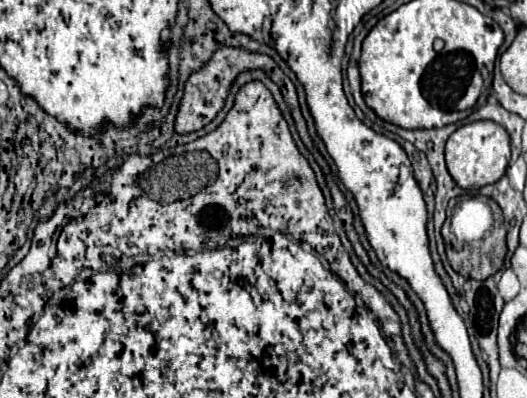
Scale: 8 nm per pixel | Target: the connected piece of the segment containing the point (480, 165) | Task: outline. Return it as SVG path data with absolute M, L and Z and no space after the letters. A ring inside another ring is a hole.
M478 120L462 124L446 142L448 172L454 178L454 182L464 190L482 188L498 182L506 172L508 160L510 160L510 138L508 132L496 122Z

